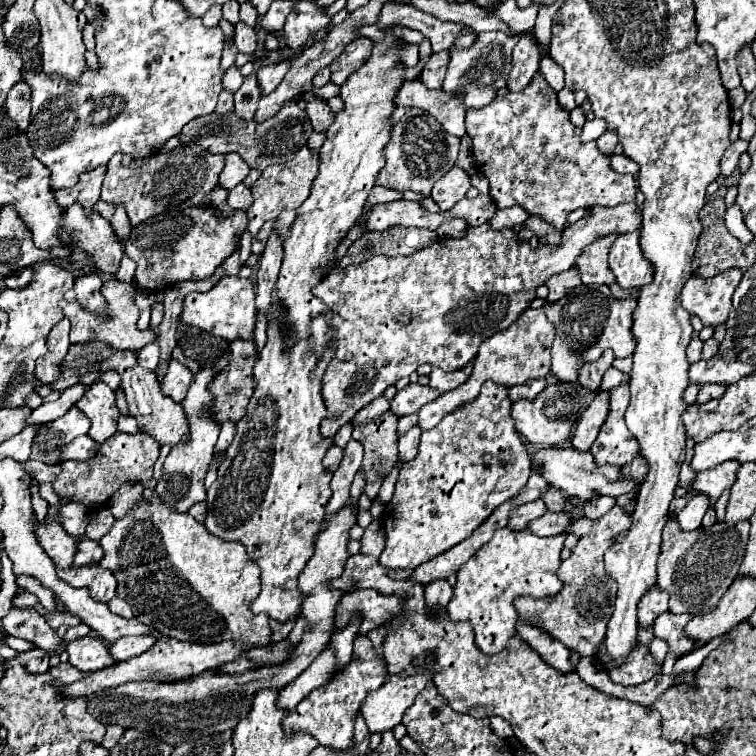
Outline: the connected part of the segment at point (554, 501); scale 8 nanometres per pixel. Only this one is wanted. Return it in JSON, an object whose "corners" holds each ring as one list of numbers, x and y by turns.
{"corners":[[552,486,546,488,546,492,540,496,540,500,544,500,548,512,562,512,566,506,566,498,562,496,562,492,552,488]]}

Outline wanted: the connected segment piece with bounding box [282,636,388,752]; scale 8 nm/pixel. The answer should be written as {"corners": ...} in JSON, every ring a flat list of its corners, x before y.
{"corners":[[358,636,354,640,354,654,348,668,336,672,336,676,324,686,310,692,294,712,290,712,284,722,282,730,286,736,294,736,298,732,312,734,322,746,330,746,336,752,344,752,354,748,354,718,368,696,368,692,378,690,386,678,386,664,382,656,376,656,372,650,372,642,366,636]]}

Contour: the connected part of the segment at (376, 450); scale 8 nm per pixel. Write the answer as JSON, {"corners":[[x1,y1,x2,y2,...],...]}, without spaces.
{"corners":[[390,410,382,414,374,424,366,424,362,428,354,428,352,438,358,440,364,446,364,460,362,460,362,474,366,484,376,482,376,478,386,480,386,476,392,472,392,468,398,464,398,424,394,424,394,416]]}

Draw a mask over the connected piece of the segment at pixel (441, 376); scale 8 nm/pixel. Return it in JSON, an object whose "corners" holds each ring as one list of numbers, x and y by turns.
{"corners":[[434,368,430,372,430,386,438,388,442,394,450,388,456,388,458,384,464,384,470,376,470,368,462,368,462,372,442,372,440,368]]}

